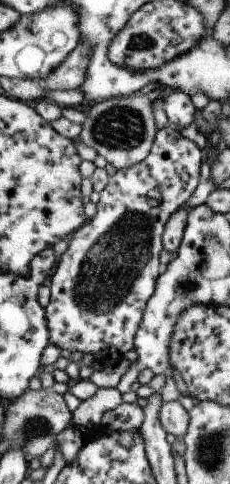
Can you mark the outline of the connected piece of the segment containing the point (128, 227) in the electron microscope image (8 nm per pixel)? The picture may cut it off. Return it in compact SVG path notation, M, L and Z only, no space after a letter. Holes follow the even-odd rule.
M169 124L166 128L161 128L156 135L151 153L144 162L135 164L127 169L117 170L115 174L108 178L108 184L100 192L100 199L97 203L98 214L81 226L76 233L70 238L67 250L62 254L55 272L51 278L51 298L50 304L45 308L45 316L49 322L49 331L51 342L62 349L67 349L70 352L82 352L82 354L92 354L95 360L99 361L101 357L106 355L110 348L116 348L120 355L126 354L129 350L135 348L135 338L137 337L138 329L141 328L143 318L145 317L145 310L148 308L149 300L154 296L157 290L157 280L161 276L160 272L160 254L165 249L163 237L165 236L166 225L172 215L186 204L186 201L194 190L198 188L198 184L202 181L200 177L200 165L204 163L204 152L196 142L184 138L176 126ZM152 190L158 190L161 193L161 201L157 207L150 206L148 194Z

